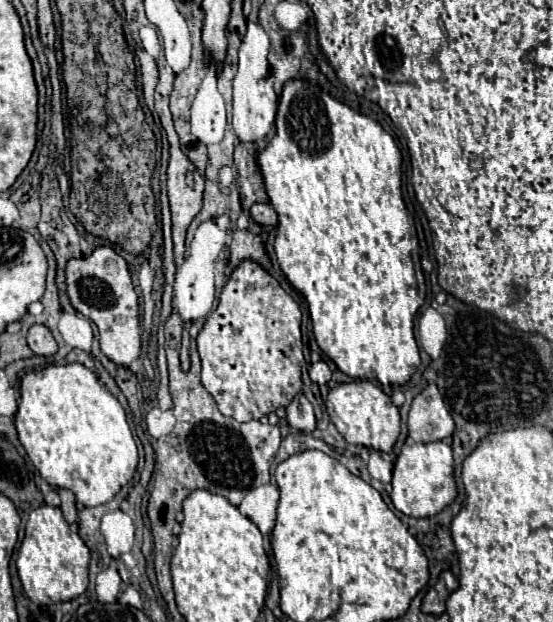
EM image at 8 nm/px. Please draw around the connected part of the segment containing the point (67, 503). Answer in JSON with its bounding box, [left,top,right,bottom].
[56,489,78,529]

